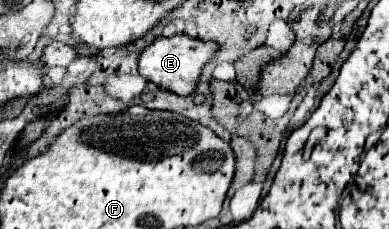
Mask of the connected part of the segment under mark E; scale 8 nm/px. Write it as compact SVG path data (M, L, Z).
M177 34L171 38L165 38L165 36L155 38L139 54L139 74L163 90L169 90L169 92L179 94L179 96L191 96L197 90L203 66L211 60L211 56L217 50L219 50L217 42L195 40L195 38L189 38L185 34Z

